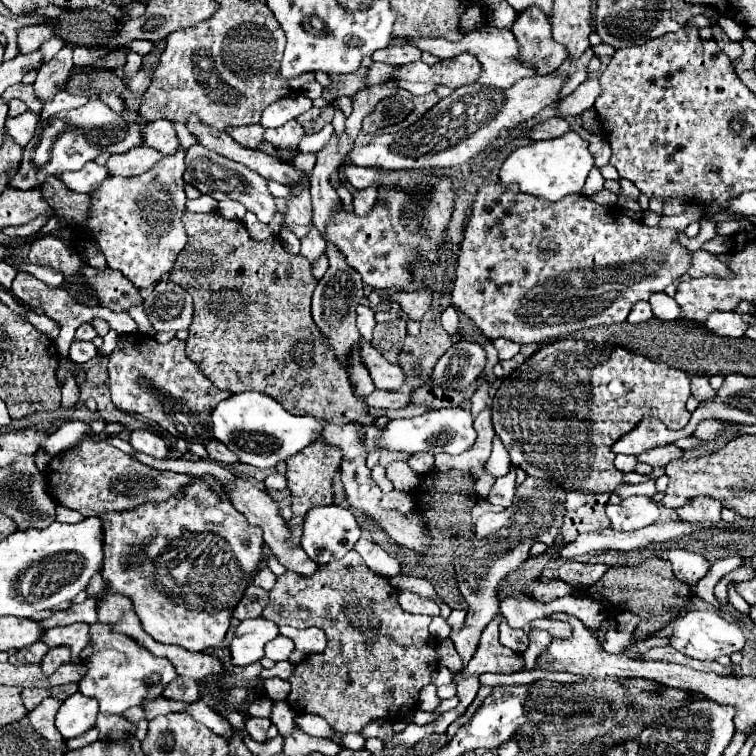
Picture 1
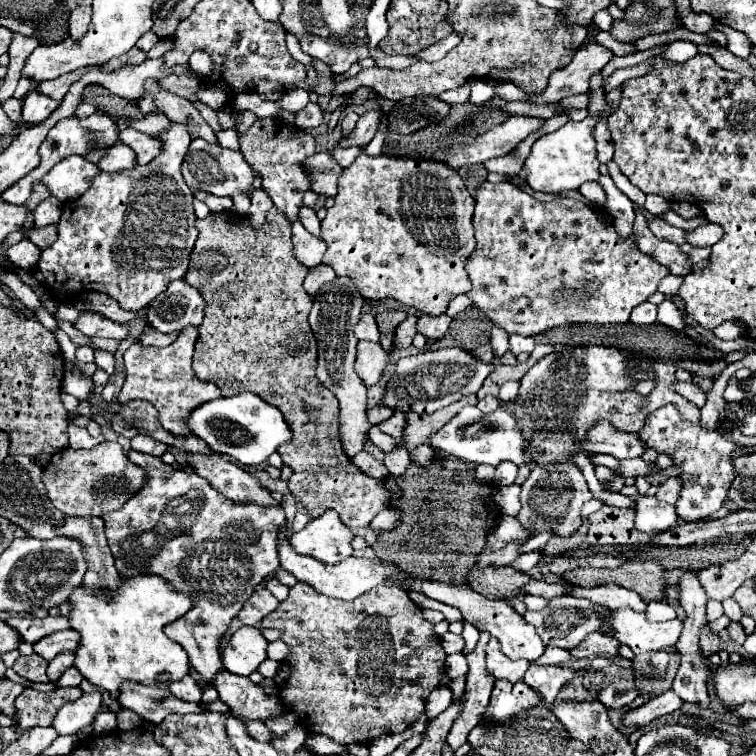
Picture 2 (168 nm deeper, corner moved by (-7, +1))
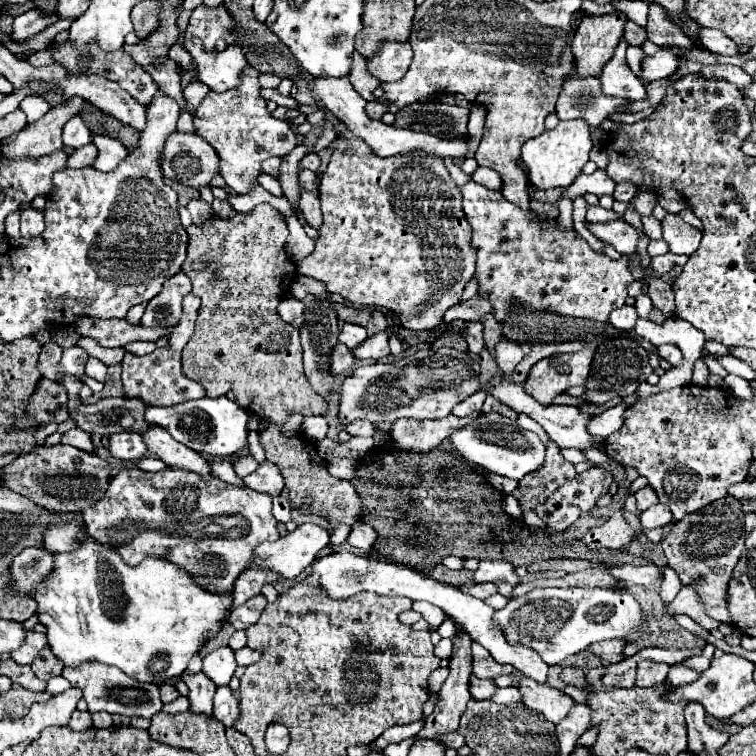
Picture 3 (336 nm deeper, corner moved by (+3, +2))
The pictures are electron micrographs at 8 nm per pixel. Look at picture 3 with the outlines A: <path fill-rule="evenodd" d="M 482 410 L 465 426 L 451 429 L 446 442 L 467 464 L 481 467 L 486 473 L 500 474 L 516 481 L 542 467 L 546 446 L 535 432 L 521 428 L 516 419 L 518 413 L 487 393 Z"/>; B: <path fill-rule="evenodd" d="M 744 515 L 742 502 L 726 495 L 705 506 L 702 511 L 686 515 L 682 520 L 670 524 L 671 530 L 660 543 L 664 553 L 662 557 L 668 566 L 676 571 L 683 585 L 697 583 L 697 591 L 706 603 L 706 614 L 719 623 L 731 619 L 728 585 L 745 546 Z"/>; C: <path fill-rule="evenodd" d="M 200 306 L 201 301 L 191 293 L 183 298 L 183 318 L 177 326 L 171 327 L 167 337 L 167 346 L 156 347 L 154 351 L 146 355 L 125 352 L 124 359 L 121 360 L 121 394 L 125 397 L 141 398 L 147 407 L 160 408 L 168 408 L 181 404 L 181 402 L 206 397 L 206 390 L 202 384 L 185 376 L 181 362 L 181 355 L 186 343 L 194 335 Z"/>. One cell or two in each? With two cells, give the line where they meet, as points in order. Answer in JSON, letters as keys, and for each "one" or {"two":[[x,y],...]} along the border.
{"A":{"two":[[481,413],[498,411],[515,420]]},"B":"one","C":"one"}

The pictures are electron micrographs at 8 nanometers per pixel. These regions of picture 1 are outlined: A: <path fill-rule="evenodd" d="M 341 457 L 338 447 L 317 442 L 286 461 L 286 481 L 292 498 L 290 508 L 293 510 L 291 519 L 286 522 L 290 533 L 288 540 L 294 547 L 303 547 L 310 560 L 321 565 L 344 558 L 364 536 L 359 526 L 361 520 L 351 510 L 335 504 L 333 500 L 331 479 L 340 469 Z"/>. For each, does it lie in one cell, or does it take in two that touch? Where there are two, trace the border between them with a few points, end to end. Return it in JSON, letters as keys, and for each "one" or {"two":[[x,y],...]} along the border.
{"A":{"two":[[334,503],[313,507],[304,516],[301,527],[300,546]]}}

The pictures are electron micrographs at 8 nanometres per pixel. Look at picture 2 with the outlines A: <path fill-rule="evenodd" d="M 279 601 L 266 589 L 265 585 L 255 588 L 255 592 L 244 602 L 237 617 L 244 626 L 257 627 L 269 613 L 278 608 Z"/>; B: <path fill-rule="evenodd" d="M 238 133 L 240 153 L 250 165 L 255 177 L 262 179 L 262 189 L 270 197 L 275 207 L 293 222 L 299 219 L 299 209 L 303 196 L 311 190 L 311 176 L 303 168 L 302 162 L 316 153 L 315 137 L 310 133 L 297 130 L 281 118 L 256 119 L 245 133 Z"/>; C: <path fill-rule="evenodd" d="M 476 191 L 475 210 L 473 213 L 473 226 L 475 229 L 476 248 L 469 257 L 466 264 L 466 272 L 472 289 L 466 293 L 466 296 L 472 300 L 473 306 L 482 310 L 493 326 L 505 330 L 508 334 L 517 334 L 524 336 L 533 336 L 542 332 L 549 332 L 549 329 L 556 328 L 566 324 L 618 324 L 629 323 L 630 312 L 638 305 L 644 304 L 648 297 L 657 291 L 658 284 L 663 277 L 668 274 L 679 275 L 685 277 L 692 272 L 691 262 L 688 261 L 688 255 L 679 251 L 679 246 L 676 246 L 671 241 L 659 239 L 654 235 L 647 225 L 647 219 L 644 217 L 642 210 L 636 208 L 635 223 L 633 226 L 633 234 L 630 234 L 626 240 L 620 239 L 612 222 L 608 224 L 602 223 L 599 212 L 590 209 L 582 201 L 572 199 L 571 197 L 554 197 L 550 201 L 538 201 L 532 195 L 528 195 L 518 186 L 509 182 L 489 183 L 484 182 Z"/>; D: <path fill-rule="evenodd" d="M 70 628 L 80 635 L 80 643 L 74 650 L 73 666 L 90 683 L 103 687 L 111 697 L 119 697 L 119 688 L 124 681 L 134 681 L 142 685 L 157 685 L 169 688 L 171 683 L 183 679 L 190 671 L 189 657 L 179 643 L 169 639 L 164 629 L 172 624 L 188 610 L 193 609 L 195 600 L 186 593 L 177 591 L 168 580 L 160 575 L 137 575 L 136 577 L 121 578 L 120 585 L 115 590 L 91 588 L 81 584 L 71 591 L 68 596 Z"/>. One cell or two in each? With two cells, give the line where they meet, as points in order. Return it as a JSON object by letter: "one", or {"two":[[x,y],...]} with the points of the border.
{"A":"one","B":"one","C":{"two":[[633,234],[635,246],[642,252],[655,258],[670,273]]},"D":"one"}

